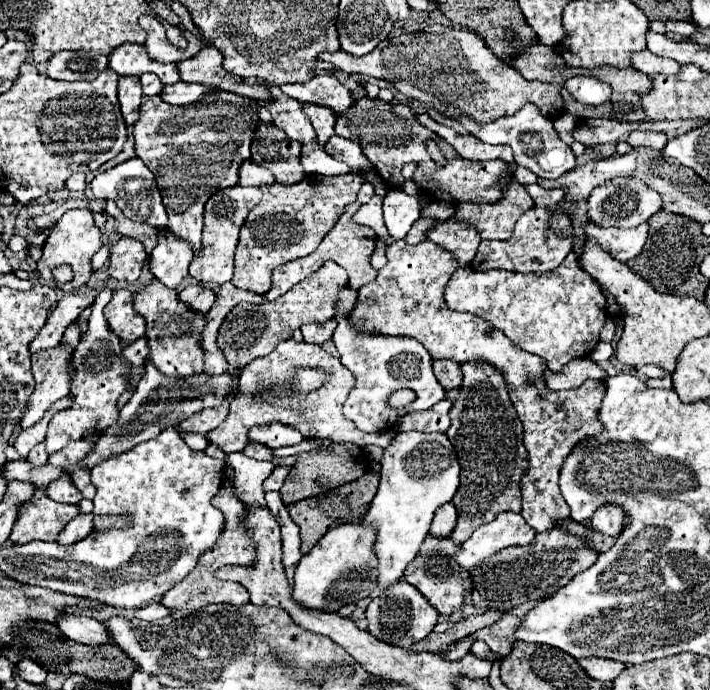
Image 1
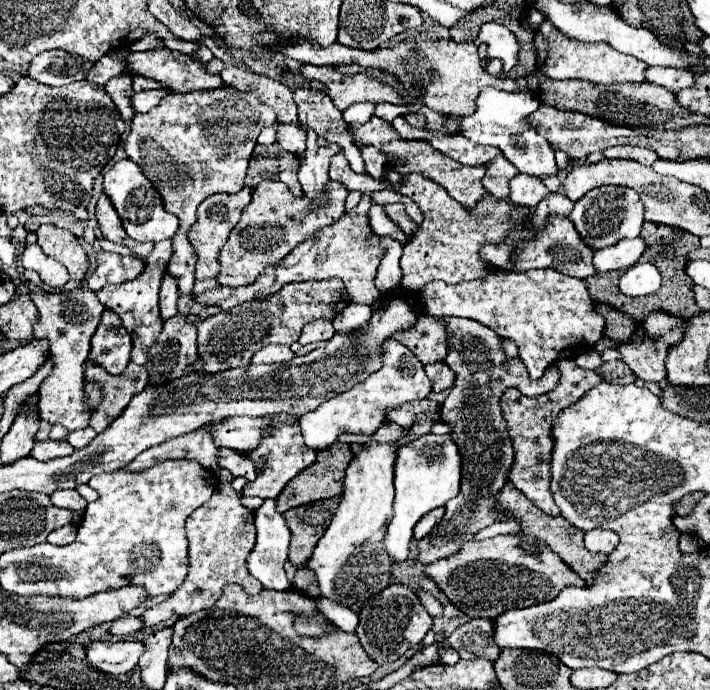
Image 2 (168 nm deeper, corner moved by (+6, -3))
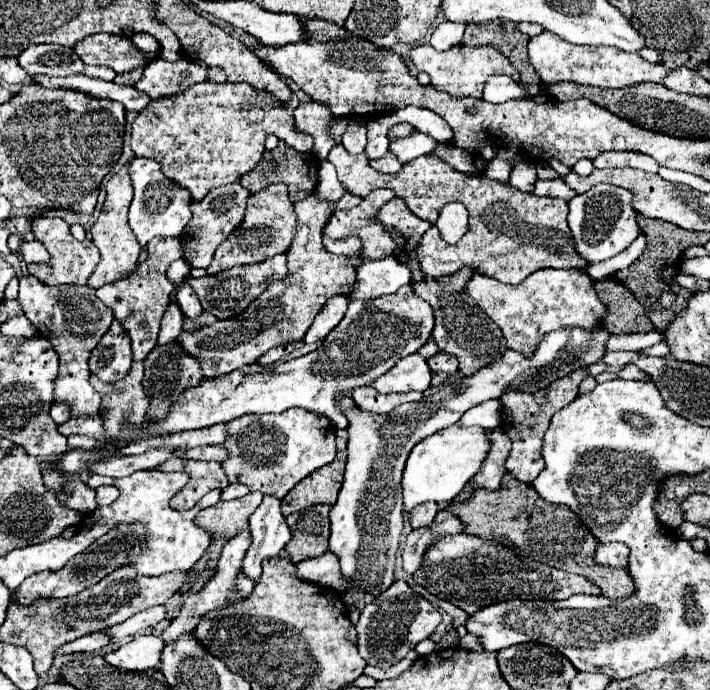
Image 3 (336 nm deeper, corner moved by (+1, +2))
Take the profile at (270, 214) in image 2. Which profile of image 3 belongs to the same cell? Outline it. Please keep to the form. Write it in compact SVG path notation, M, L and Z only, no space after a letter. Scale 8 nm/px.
M273 183L267 189L253 193L247 199L247 211L245 211L243 223L219 245L207 273L213 275L213 273L221 273L221 271L227 271L233 267L263 263L265 259L269 259L277 253L285 253L291 247L297 227L299 227L299 223L297 223L297 217L293 211L293 203L289 201L287 185Z

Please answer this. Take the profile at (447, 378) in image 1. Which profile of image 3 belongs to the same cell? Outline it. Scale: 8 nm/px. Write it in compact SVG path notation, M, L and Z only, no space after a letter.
M439 351L427 363L429 363L429 369L435 377L435 383L443 383L447 377L451 377L457 371L457 359L449 353L443 353L443 351Z

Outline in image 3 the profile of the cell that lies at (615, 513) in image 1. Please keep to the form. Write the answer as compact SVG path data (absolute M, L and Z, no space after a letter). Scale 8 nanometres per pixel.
M599 543L597 553L595 553L595 561L605 567L627 569L627 555L629 555L629 549L625 543L607 543L607 545Z

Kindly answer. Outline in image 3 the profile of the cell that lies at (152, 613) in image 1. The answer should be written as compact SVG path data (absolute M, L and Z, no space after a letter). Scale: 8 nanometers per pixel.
M97 631L97 633L89 633L89 635L85 635L85 637L79 637L79 639L67 643L67 645L63 645L61 649L57 649L57 653L71 653L71 651L99 651L99 649L107 647L107 643L109 643L107 633Z

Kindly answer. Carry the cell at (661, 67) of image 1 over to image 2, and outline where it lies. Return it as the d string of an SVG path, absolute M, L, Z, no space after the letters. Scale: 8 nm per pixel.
M650 66L646 70L646 80L652 84L658 84L666 90L672 90L674 94L694 86L694 74L684 68L654 68Z

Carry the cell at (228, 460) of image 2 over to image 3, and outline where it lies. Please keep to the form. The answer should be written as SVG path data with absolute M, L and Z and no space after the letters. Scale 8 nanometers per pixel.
M207 445L207 447L199 447L199 449L187 449L183 453L183 457L187 459L201 459L201 461L227 461L227 449L221 445Z

